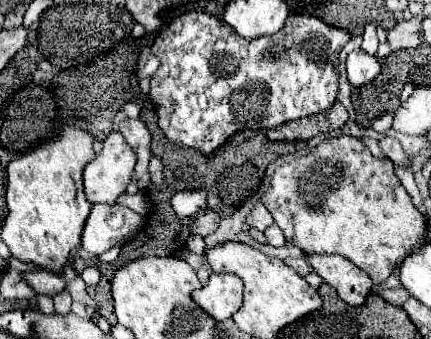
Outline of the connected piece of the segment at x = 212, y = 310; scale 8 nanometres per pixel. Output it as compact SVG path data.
M212 274L208 284L192 294L192 300L216 322L224 322L242 306L242 286L234 274Z

